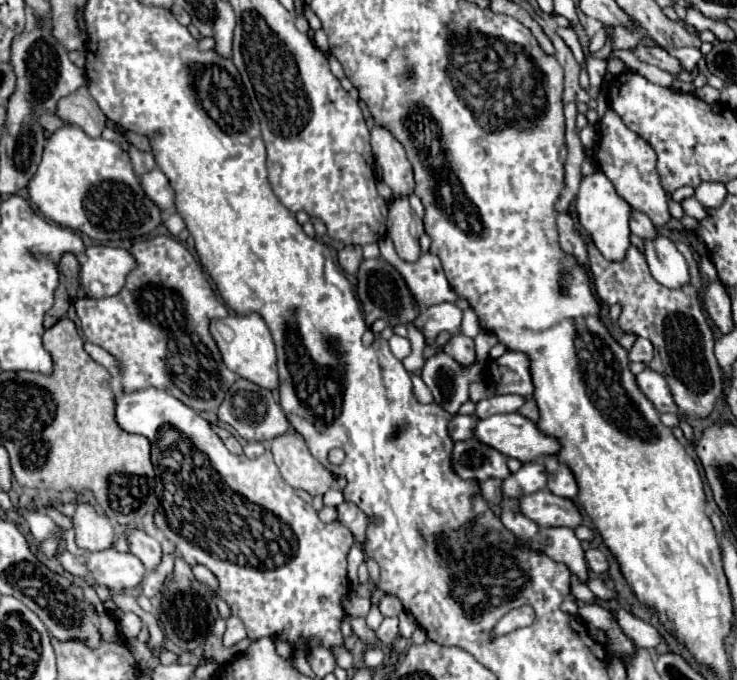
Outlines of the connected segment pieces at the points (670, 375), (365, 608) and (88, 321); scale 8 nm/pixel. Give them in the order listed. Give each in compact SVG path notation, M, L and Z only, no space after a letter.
M593 242L587 244L587 250L589 250L589 270L593 274L599 300L603 304L621 304L623 312L619 316L619 326L621 326L623 332L633 332L637 336L643 336L643 338L651 340L651 344L655 348L655 354L661 358L661 364L659 364L661 368L659 366L651 366L651 368L661 370L661 374L665 376L665 380L667 380L667 384L673 392L675 404L679 406L683 416L687 416L687 418L707 418L713 412L713 406L715 406L715 402L721 394L721 372L719 372L719 364L717 364L715 354L713 354L715 336L713 336L711 326L707 324L701 300L699 300L699 292L703 288L703 278L701 278L699 266L697 266L691 250L685 244L679 242L679 252L685 256L687 264L691 266L691 284L681 288L681 290L669 290L669 288L661 286L651 276L649 266L645 262L645 256L635 246L631 246L627 250L627 256L625 256L623 262L609 262L609 260L601 258L601 254L597 254L597 248L593 246Z
M351 592L347 598L349 598L349 600L345 602L345 612L347 612L347 616L361 616L361 618L365 618L367 612L369 612L369 608L371 608L371 600L367 600L367 598L357 598L355 592Z
M156 235L141 238L133 243L131 254L137 260L137 268L127 276L127 284L117 296L91 300L75 300L75 310L81 320L83 334L89 342L105 348L121 364L121 386L125 392L137 392L143 388L159 388L181 400L193 410L217 410L235 382L235 374L227 370L209 334L209 320L215 316L227 316L227 308L217 300L211 284L199 262L177 238Z

